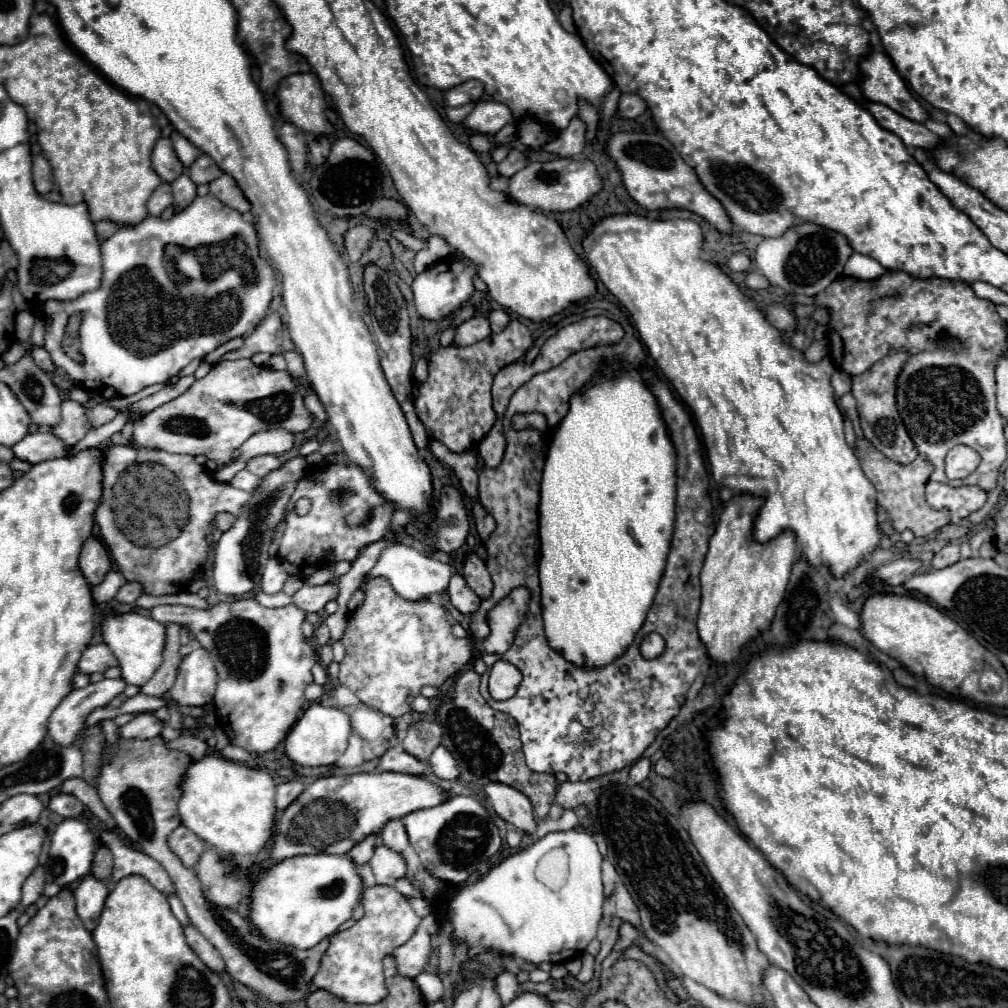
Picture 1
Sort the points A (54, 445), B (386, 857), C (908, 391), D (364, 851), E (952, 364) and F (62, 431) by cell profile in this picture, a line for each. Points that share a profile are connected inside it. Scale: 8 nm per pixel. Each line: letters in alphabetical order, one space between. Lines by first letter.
A
B
C E
D
F

